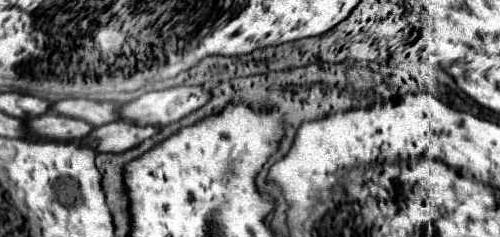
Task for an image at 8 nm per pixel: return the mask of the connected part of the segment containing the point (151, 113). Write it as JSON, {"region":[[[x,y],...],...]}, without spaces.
{"region":[[[206,85],[198,87],[170,87],[162,91],[150,91],[136,101],[122,105],[122,119],[134,119],[138,125],[168,125],[180,121],[188,113],[204,107],[212,99],[212,91]]]}

